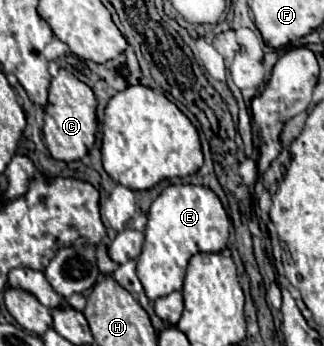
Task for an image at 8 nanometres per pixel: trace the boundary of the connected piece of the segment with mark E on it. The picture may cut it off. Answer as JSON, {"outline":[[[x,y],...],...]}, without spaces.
{"outline":[[[170,184],[152,202],[144,230],[144,248],[138,256],[138,278],[150,300],[182,290],[182,280],[192,254],[220,252],[226,248],[230,218],[220,198],[206,186]]]}

